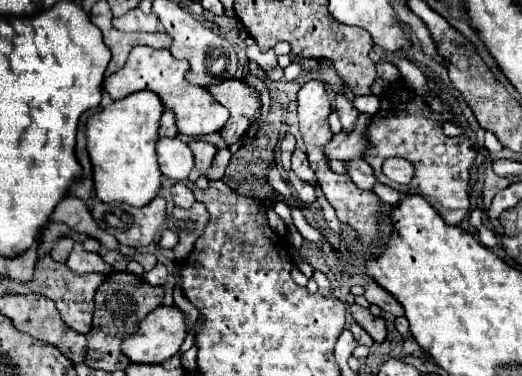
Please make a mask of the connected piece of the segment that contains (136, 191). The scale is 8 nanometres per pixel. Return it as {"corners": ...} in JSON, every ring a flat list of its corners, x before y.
{"corners":[[134,92,92,114,86,124,86,150,94,166,94,190,102,202,146,206,160,188,162,172,156,160,158,126,164,106,152,92]]}

